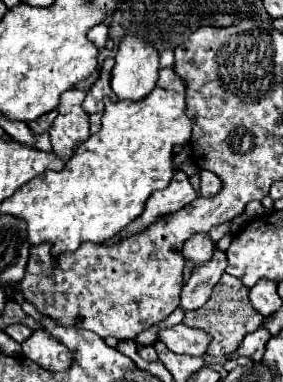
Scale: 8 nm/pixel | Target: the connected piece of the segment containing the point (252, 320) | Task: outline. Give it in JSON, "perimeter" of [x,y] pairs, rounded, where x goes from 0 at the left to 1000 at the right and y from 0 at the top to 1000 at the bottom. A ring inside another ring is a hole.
{"perimeter":[[[816,717],[781,723],[767,749],[753,754],[746,780],[717,796],[710,812],[661,817],[647,832],[654,853],[703,859],[703,864],[724,864],[731,874],[746,874],[746,895],[731,911],[731,927],[746,927],[746,932],[795,932],[795,927],[830,921],[837,906],[852,901],[852,890],[873,874],[901,869],[922,853],[922,843],[929,843],[929,827],[887,806],[880,754],[866,754],[859,738],[845,738],[845,728],[823,728]]]}

